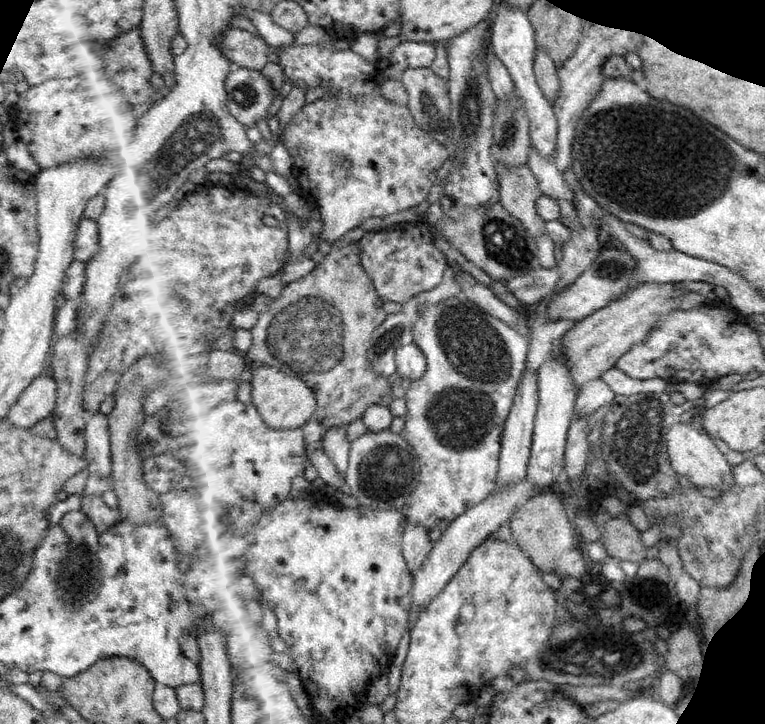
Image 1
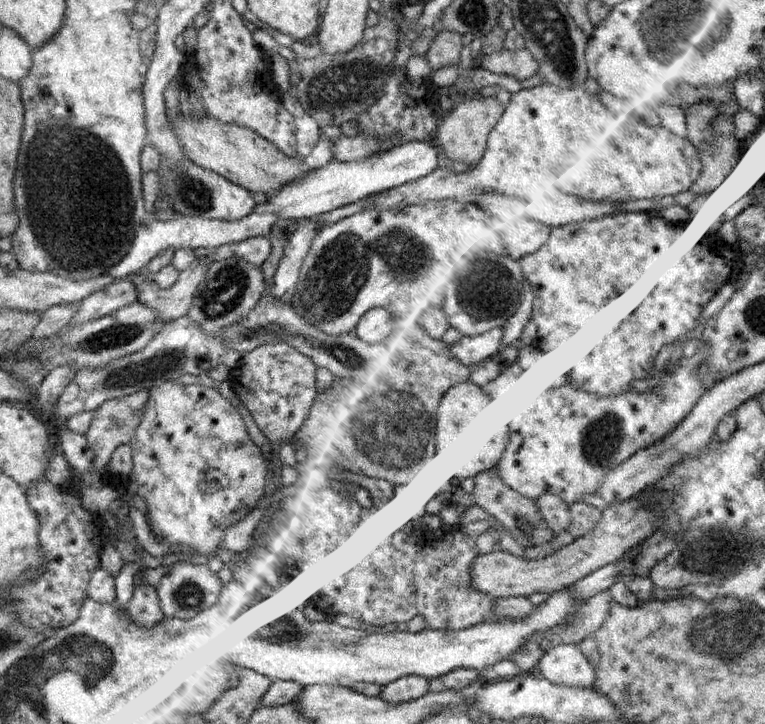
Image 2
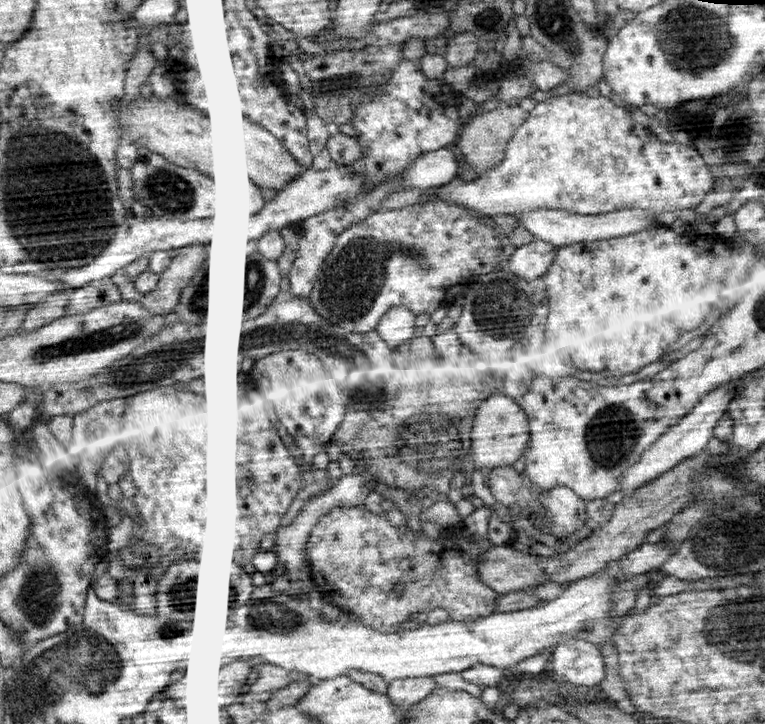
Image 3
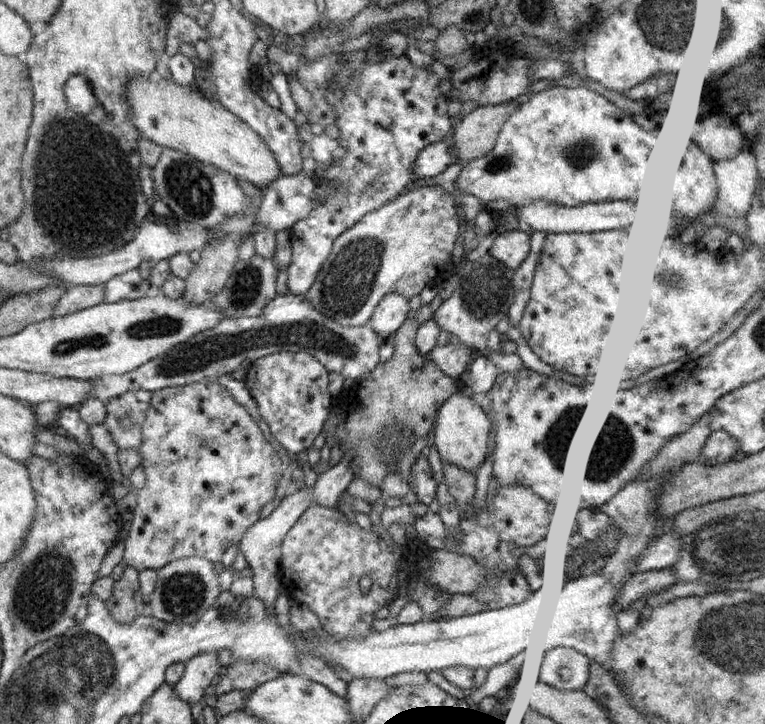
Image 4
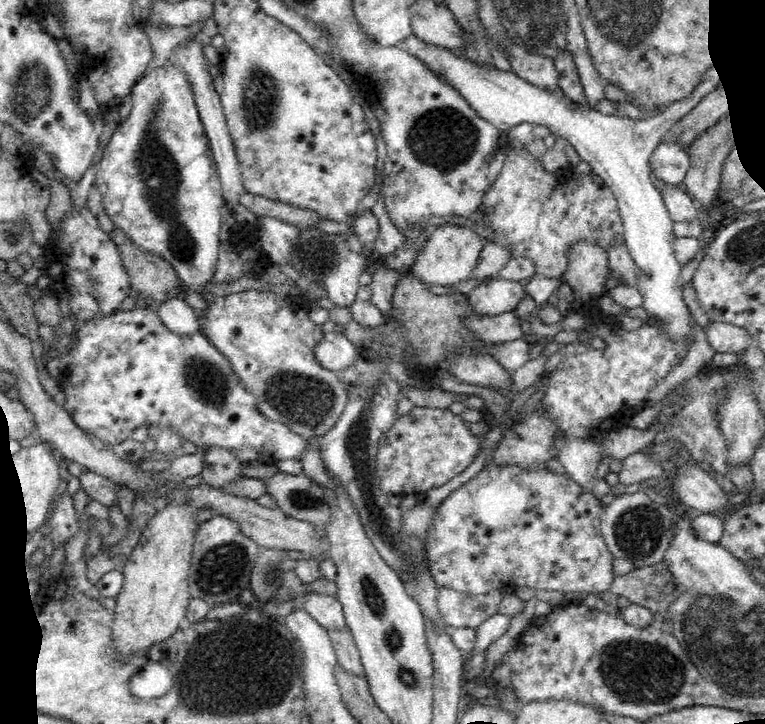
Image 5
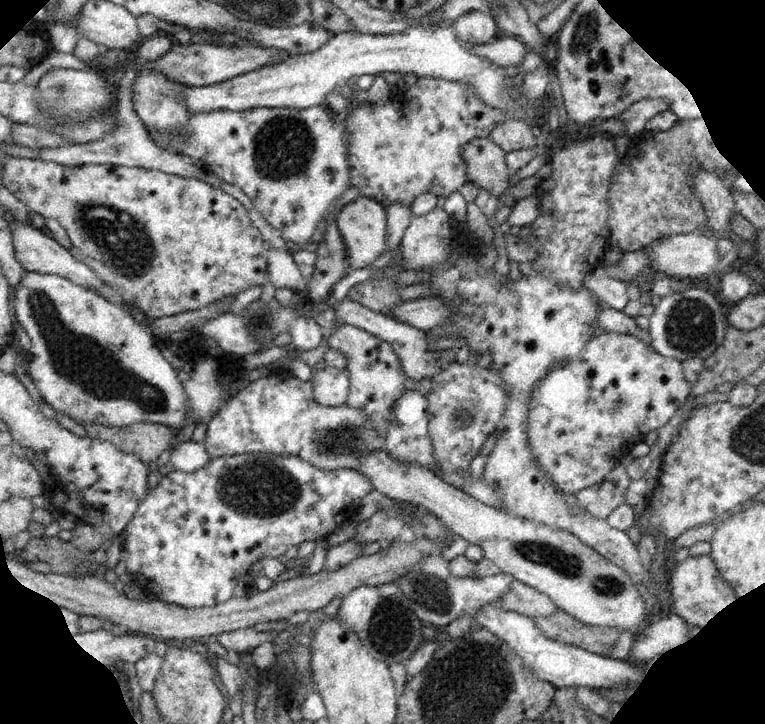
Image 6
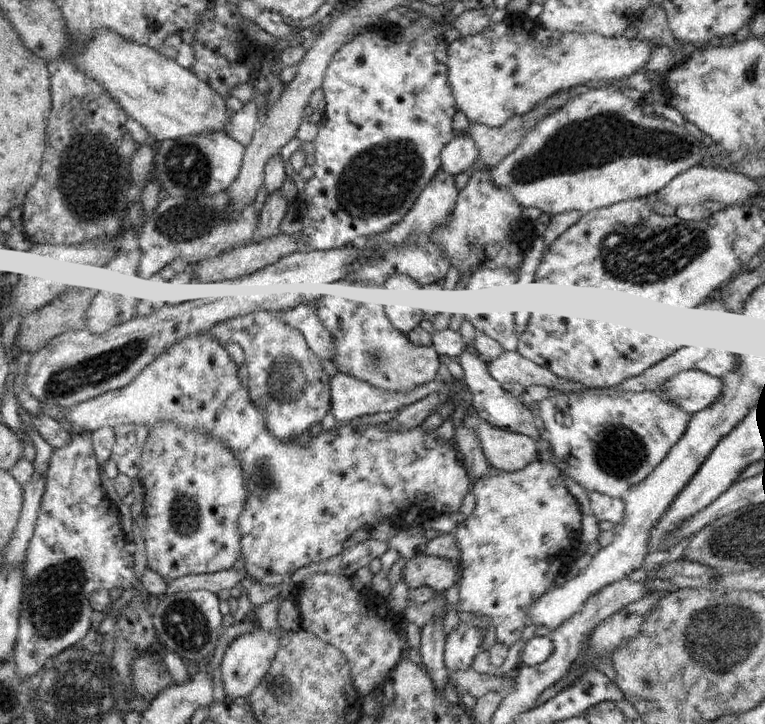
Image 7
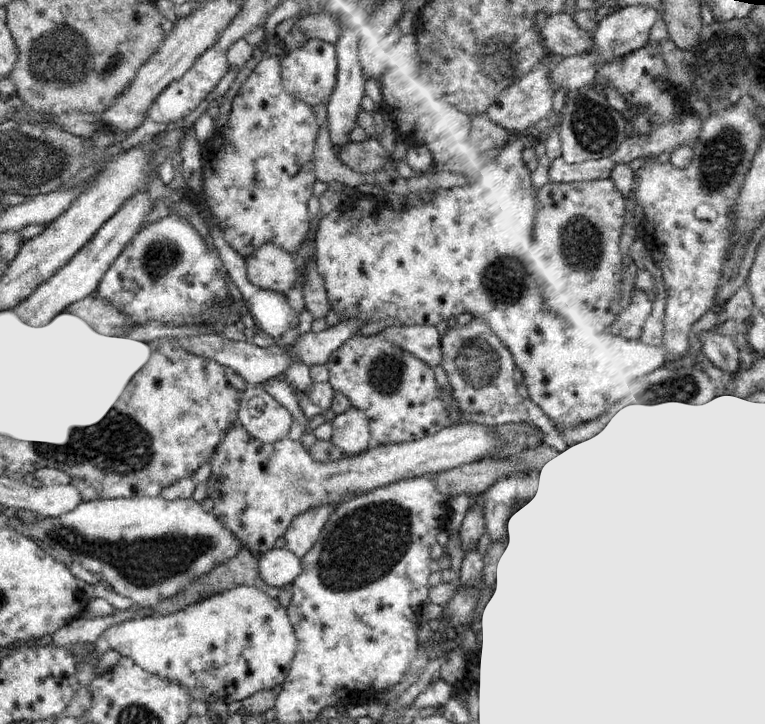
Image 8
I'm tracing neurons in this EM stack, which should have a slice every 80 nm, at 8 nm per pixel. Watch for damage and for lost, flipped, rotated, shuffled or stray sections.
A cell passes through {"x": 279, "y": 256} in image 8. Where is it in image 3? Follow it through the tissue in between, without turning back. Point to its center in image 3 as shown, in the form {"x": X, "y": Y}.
{"x": 502, "y": 430}

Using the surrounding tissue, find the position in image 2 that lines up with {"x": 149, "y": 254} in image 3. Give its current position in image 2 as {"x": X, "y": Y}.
{"x": 171, "y": 253}

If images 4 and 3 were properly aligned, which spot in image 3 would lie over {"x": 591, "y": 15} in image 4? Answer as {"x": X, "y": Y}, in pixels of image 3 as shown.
{"x": 607, "y": 26}

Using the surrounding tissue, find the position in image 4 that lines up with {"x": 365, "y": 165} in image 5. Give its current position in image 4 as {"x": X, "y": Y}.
{"x": 563, "y": 359}

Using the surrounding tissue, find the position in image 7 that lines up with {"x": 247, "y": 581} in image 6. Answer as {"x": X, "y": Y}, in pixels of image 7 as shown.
{"x": 320, "y": 105}

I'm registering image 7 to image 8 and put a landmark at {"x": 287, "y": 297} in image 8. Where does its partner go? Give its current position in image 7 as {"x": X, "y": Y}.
{"x": 496, "y": 428}

